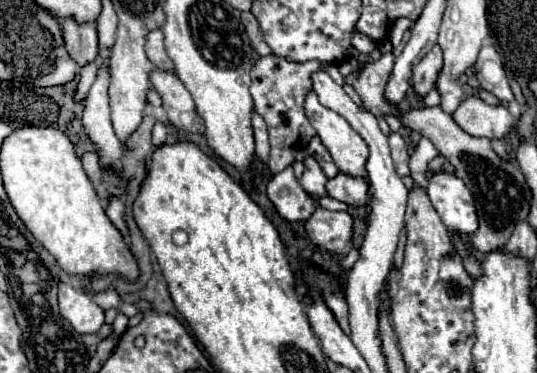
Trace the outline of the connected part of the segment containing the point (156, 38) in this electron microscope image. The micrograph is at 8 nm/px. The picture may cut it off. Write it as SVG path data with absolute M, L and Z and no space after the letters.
M161 29L151 31L151 33L147 35L145 53L147 53L147 59L149 59L155 67L159 67L159 69L163 69L163 71L173 71L173 61L169 59L169 55L167 55L167 51L165 51L165 47L163 47L163 33L161 33Z

